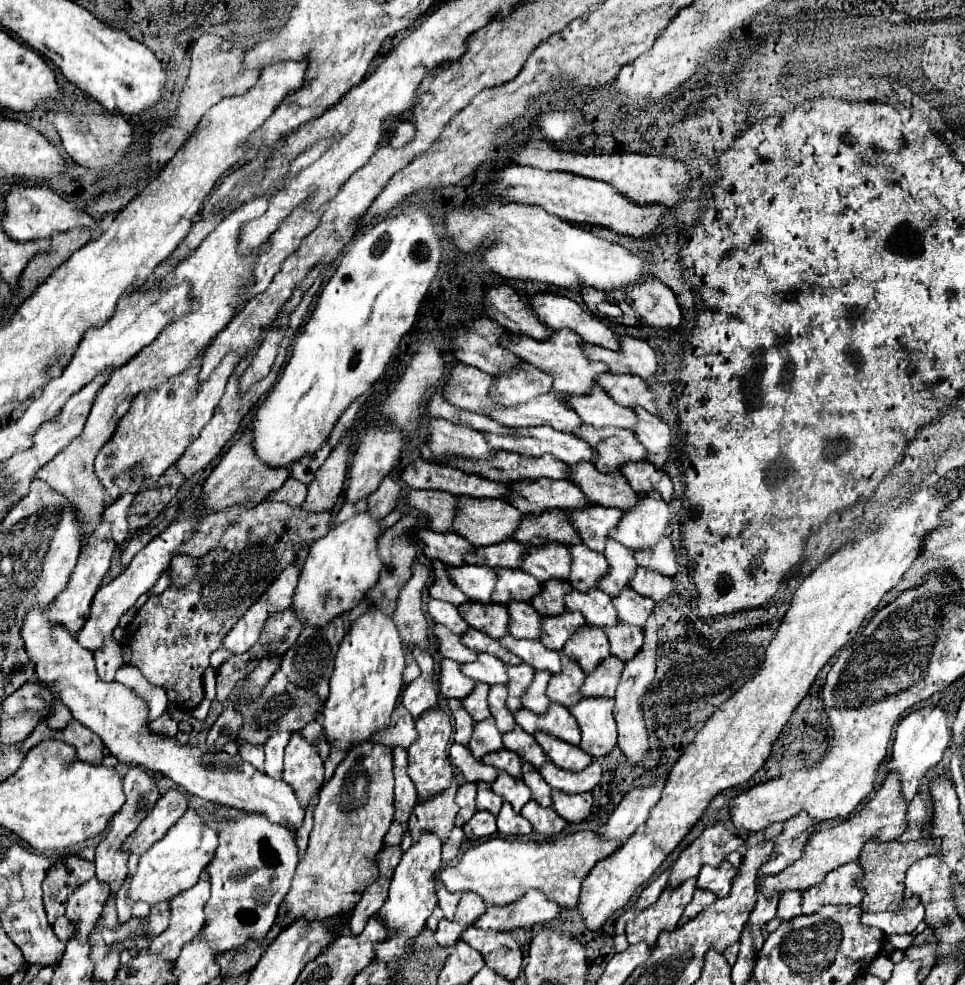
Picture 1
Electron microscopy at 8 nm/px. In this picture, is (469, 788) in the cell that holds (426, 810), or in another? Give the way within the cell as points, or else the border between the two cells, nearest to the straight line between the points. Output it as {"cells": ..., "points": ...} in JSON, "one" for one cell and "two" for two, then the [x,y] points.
{"cells":"two","points":[[454,826],[457,813],[460,809],[460,807],[457,805],[457,803],[455,803],[454,800],[459,782]]}

